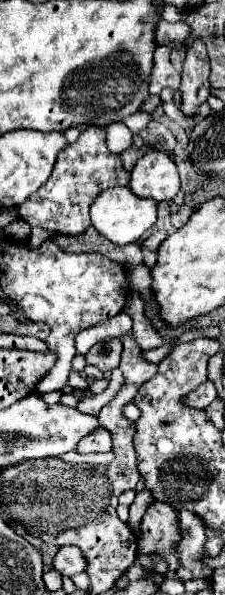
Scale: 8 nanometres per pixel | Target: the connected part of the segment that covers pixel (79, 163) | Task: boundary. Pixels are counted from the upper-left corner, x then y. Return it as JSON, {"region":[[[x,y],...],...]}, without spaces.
{"region":[[[87,127],[75,143],[59,153],[51,179],[35,191],[35,195],[27,197],[27,201],[19,207],[19,217],[31,227],[43,227],[47,231],[75,237],[89,227],[89,205],[99,191],[119,185],[129,185],[129,171],[123,169],[121,157],[107,149],[103,127]]]}

